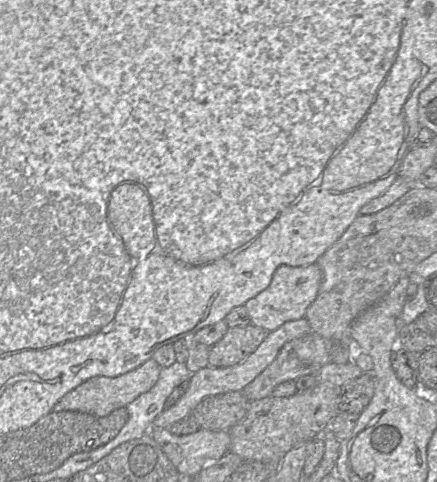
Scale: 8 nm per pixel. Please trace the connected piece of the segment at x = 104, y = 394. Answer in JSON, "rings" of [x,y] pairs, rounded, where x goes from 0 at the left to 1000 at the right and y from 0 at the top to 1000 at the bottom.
{"rings":[[[341,745],[311,766],[268,782],[220,780],[185,795],[137,830],[117,855],[183,853],[222,865],[238,865],[277,844],[291,844],[327,815],[341,811],[359,793],[371,761]]]}

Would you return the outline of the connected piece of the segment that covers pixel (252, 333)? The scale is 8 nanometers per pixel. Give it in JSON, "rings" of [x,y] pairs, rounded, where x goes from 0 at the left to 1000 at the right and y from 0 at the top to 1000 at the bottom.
{"rings":[[[579,672],[522,678],[513,699],[481,720],[478,759],[524,761],[554,751],[595,718],[611,693]]]}

